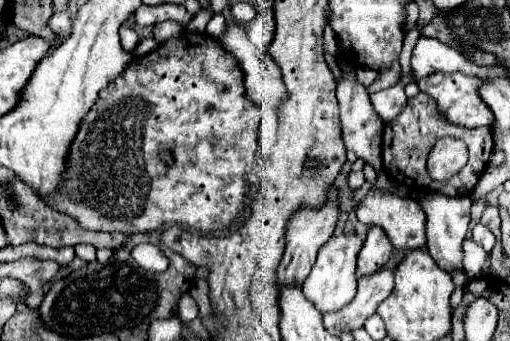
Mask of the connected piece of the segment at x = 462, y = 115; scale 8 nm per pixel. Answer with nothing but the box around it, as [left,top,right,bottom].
[418,72,492,128]

